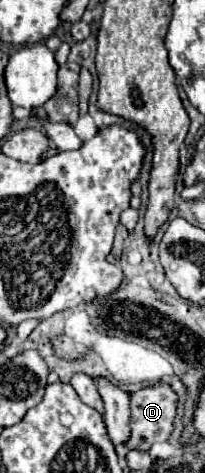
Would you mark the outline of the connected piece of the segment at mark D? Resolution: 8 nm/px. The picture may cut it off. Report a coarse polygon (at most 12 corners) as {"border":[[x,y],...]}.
{"border":[[169,385],[131,395],[127,449],[147,451],[173,431]]}

